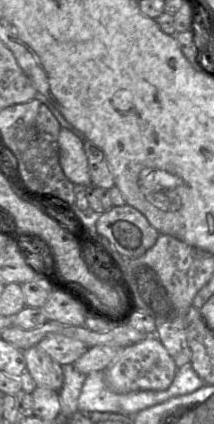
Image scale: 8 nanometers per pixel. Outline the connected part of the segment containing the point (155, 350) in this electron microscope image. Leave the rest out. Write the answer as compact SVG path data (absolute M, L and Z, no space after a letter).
M155 335L121 350L115 360L103 371L108 388L117 394L135 391L164 391L173 382L177 371L173 359Z

